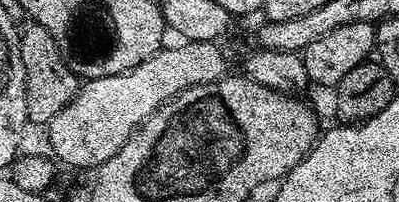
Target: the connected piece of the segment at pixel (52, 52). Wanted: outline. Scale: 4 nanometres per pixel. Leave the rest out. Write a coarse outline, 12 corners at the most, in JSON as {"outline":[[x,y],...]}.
{"outline":[[47,27],[20,30],[27,115],[48,126],[79,78]]}

